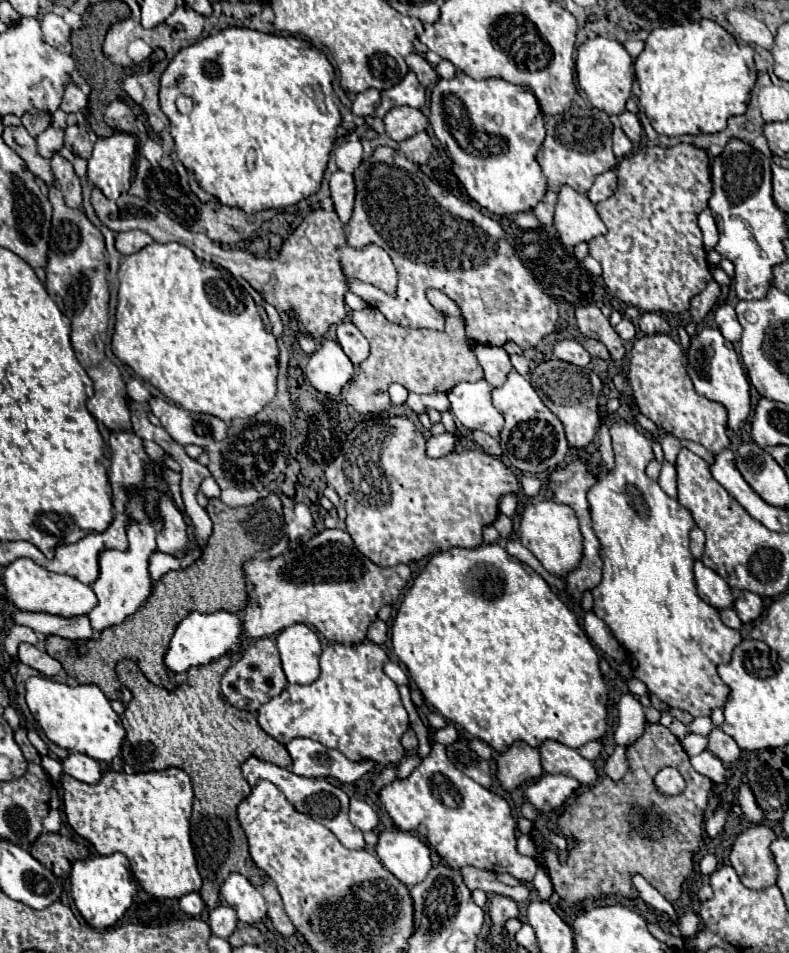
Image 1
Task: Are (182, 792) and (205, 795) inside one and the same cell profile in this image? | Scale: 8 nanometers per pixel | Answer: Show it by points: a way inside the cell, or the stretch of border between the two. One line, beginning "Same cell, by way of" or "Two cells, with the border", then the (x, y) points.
Two cells, with the border (123, 771), (126, 774), (133, 774), (176, 767), (188, 773), (193, 784), (195, 796), (193, 812), (190, 818), (190, 835), (200, 875)

